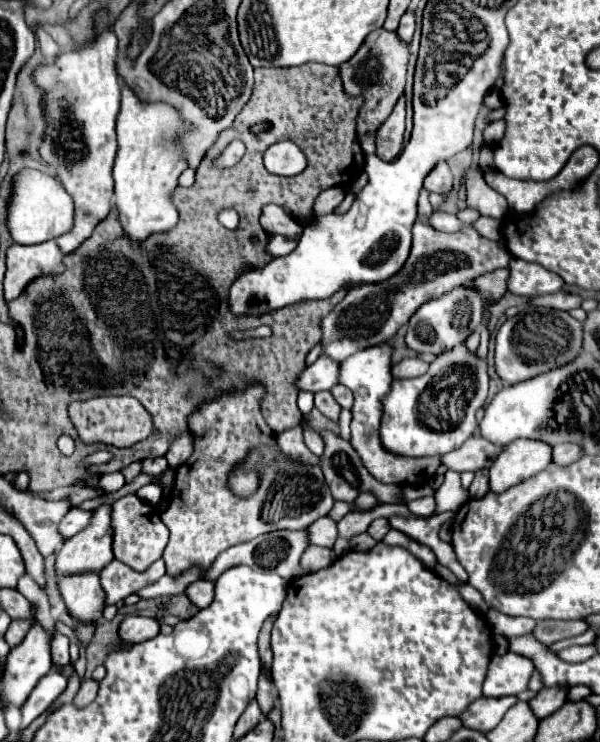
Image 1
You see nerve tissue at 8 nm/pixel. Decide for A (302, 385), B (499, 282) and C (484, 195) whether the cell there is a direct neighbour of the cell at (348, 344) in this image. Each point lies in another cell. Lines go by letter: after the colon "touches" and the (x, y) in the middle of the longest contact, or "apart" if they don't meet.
A: touches (330, 359)
B: touches (486, 272)
C: touches (475, 210)

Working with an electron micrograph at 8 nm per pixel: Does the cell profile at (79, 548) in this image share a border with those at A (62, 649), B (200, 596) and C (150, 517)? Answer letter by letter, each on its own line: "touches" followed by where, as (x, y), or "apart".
A: apart
B: apart
C: touches (112, 531)

